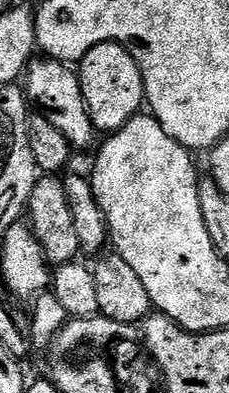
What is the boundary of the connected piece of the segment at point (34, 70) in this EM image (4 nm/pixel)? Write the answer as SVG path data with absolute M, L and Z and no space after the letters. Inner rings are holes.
M39 55L32 60L25 74L25 93L38 107L53 127L61 131L61 135L68 140L72 150L87 149L96 144L97 130L91 123L91 116L85 103L85 95L81 91L78 72L68 62L57 61L53 57ZM95 141L95 142L94 142Z

